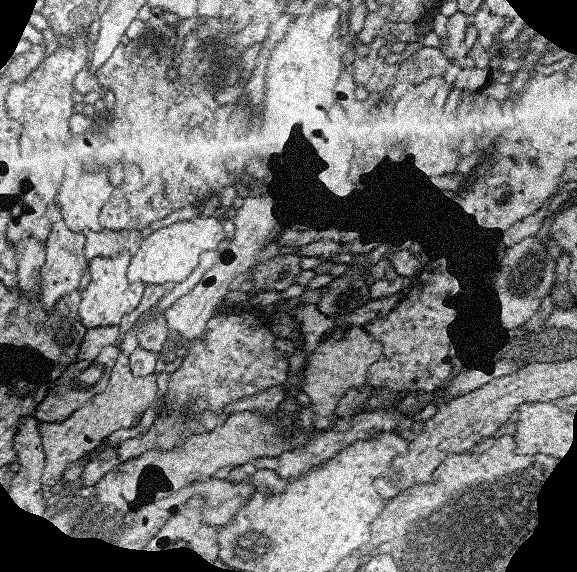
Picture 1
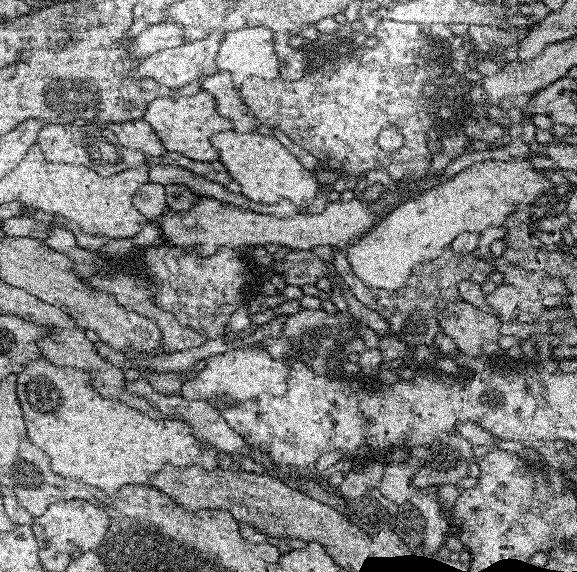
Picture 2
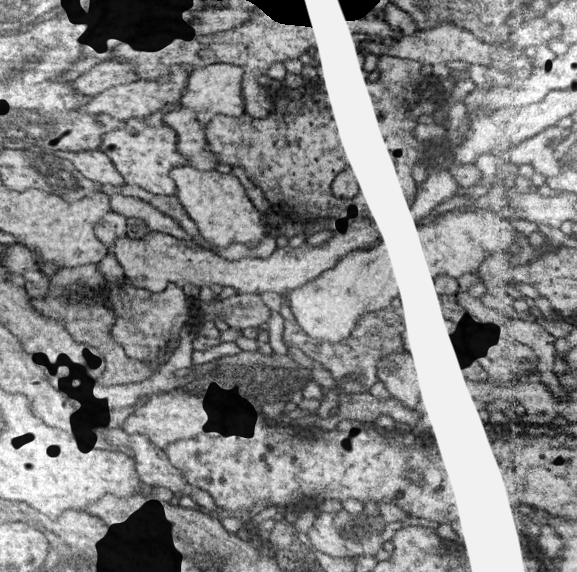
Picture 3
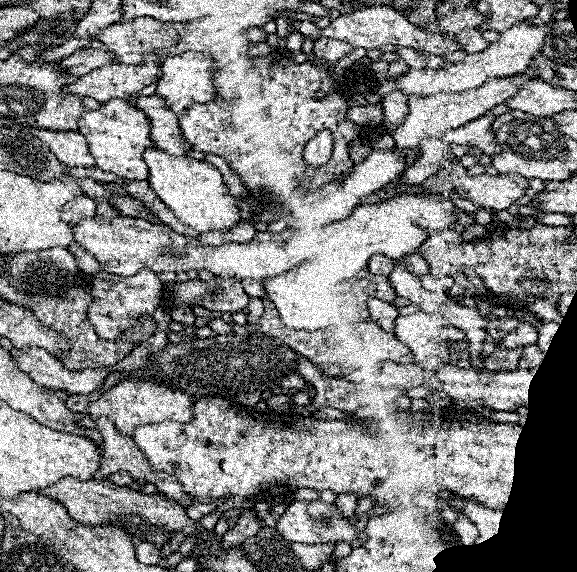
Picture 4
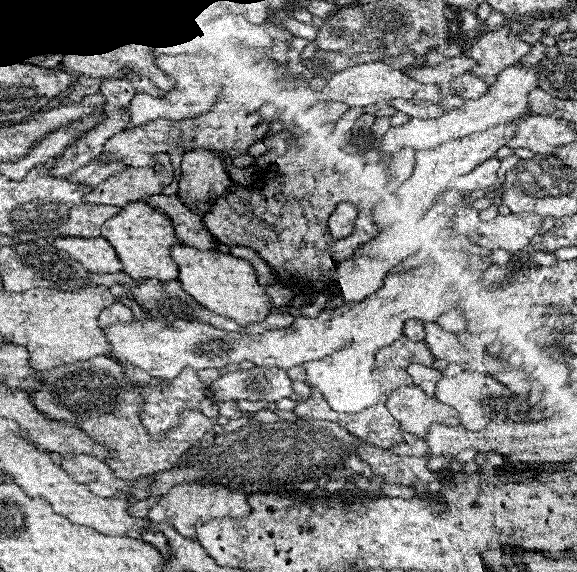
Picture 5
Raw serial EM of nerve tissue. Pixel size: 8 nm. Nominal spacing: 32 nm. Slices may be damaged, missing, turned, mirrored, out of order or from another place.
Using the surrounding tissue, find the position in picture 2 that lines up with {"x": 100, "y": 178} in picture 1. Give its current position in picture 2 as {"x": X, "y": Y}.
{"x": 279, "y": 60}

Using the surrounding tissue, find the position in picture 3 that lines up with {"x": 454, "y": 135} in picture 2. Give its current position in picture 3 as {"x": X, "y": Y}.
{"x": 440, "y": 177}

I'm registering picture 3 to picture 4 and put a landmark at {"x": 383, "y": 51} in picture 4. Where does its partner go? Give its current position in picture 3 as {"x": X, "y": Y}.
{"x": 449, "y": 67}

